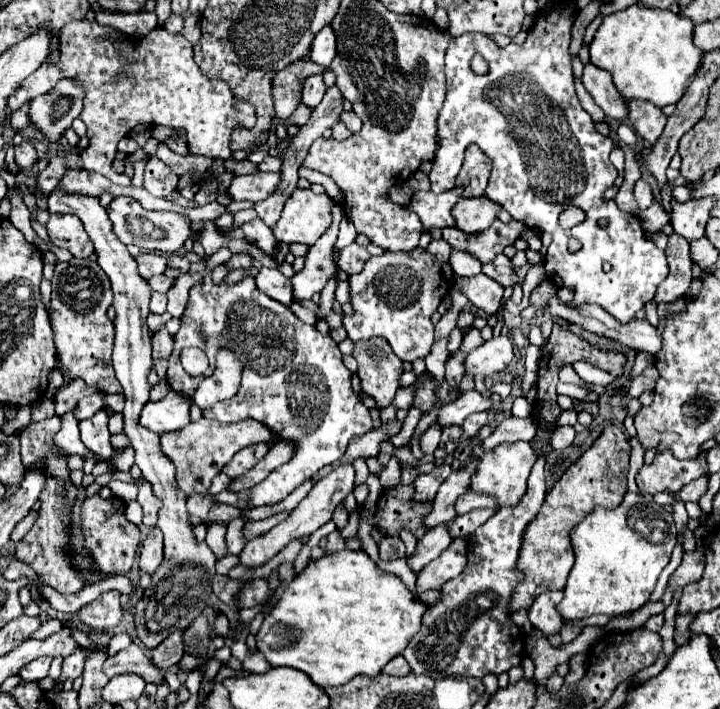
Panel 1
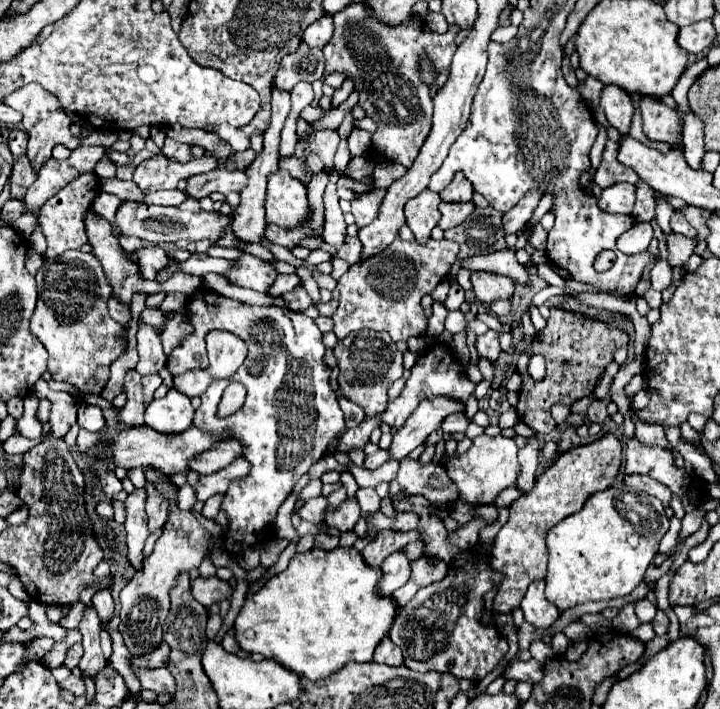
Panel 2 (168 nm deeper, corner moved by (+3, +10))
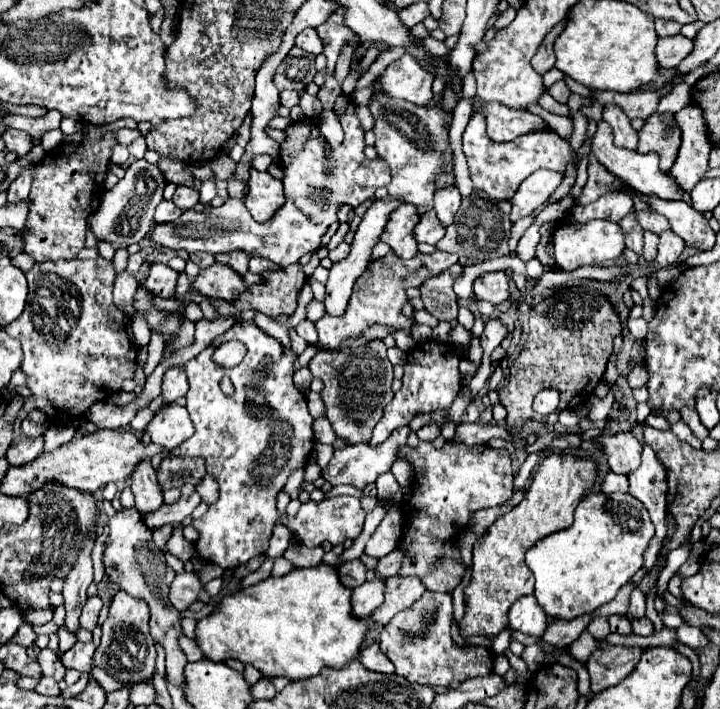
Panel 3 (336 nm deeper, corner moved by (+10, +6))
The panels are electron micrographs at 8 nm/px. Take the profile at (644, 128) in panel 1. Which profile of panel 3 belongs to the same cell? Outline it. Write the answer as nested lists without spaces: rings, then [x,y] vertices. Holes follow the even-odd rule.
[[[672,113],[650,115],[644,121],[644,127],[638,131],[638,151],[660,153],[664,171],[672,167],[678,147],[680,147],[680,129],[674,123]]]

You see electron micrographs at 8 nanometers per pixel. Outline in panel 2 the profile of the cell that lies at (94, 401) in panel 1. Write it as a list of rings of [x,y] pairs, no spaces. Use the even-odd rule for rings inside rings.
[[[39,379],[35,383],[35,389],[33,393],[37,397],[45,397],[53,403],[53,409],[51,409],[51,419],[49,419],[49,435],[55,435],[55,437],[63,437],[69,427],[77,421],[77,409],[81,405],[81,401],[69,393],[57,393],[57,391],[51,391],[47,387],[47,383],[43,379]]]

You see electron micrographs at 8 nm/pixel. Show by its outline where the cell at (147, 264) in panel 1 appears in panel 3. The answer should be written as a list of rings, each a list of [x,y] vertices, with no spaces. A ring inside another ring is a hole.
[[[152,263],[148,269],[148,277],[142,281],[142,285],[152,291],[154,295],[160,297],[174,297],[174,287],[176,287],[178,273],[164,265],[164,263]]]

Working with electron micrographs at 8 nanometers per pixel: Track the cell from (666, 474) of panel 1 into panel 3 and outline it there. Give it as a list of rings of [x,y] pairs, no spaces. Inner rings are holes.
[[[632,433],[604,435],[604,449],[608,453],[608,465],[614,473],[630,473],[642,463],[642,445]]]

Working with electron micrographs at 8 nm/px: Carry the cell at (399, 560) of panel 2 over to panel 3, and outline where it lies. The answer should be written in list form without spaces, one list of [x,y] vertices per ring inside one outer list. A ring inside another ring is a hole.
[[[374,571],[372,579],[364,581],[360,587],[354,589],[354,593],[352,593],[352,615],[370,617],[370,613],[378,605],[382,605],[384,589],[386,589],[386,577],[382,577],[378,571]]]

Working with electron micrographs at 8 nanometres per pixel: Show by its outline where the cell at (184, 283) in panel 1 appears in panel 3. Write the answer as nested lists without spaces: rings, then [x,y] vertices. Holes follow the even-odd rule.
[[[136,312],[132,317],[132,331],[134,331],[136,343],[140,347],[148,345],[148,341],[150,341],[150,325],[146,323],[146,319],[144,319],[144,315],[141,312]]]

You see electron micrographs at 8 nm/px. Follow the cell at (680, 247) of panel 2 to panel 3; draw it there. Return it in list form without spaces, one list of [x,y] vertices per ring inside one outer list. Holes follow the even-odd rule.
[[[652,231],[644,233],[644,253],[642,257],[646,259],[646,263],[654,263],[658,255],[658,235]]]

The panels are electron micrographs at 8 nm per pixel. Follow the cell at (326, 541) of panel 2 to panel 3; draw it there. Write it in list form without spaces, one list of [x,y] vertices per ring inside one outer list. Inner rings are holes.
[[[288,547],[284,557],[296,567],[314,567],[322,561],[324,549],[322,547]]]

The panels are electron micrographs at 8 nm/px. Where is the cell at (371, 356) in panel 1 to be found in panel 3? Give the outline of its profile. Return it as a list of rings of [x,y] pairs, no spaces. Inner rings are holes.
[[[372,339],[354,349],[318,351],[308,367],[314,377],[324,381],[322,399],[328,409],[328,421],[332,423],[336,435],[348,439],[350,443],[368,443],[386,403],[394,397],[390,389],[394,381],[394,367],[386,357],[386,345],[382,339]]]

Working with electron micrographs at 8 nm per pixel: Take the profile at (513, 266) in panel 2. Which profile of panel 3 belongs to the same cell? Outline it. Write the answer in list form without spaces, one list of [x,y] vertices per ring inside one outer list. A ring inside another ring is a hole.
[[[456,263],[450,269],[446,269],[444,273],[424,281],[424,285],[420,287],[426,311],[432,317],[436,317],[438,321],[452,321],[457,318],[458,298],[452,291],[452,285],[462,275],[462,271],[464,271],[464,267],[460,263]]]

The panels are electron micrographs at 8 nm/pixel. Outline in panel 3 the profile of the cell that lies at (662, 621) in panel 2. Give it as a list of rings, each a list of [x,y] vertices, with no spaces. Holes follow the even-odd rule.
[[[648,617],[634,619],[634,621],[632,621],[632,631],[634,631],[636,635],[652,635],[652,633],[654,633],[654,623],[652,623]]]

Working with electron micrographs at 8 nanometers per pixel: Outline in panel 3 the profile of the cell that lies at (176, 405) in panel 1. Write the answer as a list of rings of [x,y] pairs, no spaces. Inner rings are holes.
[[[166,403],[160,411],[154,413],[144,433],[150,435],[152,443],[162,445],[164,449],[172,451],[180,443],[184,443],[188,437],[192,437],[194,427],[192,427],[192,419],[186,407],[178,403]]]

